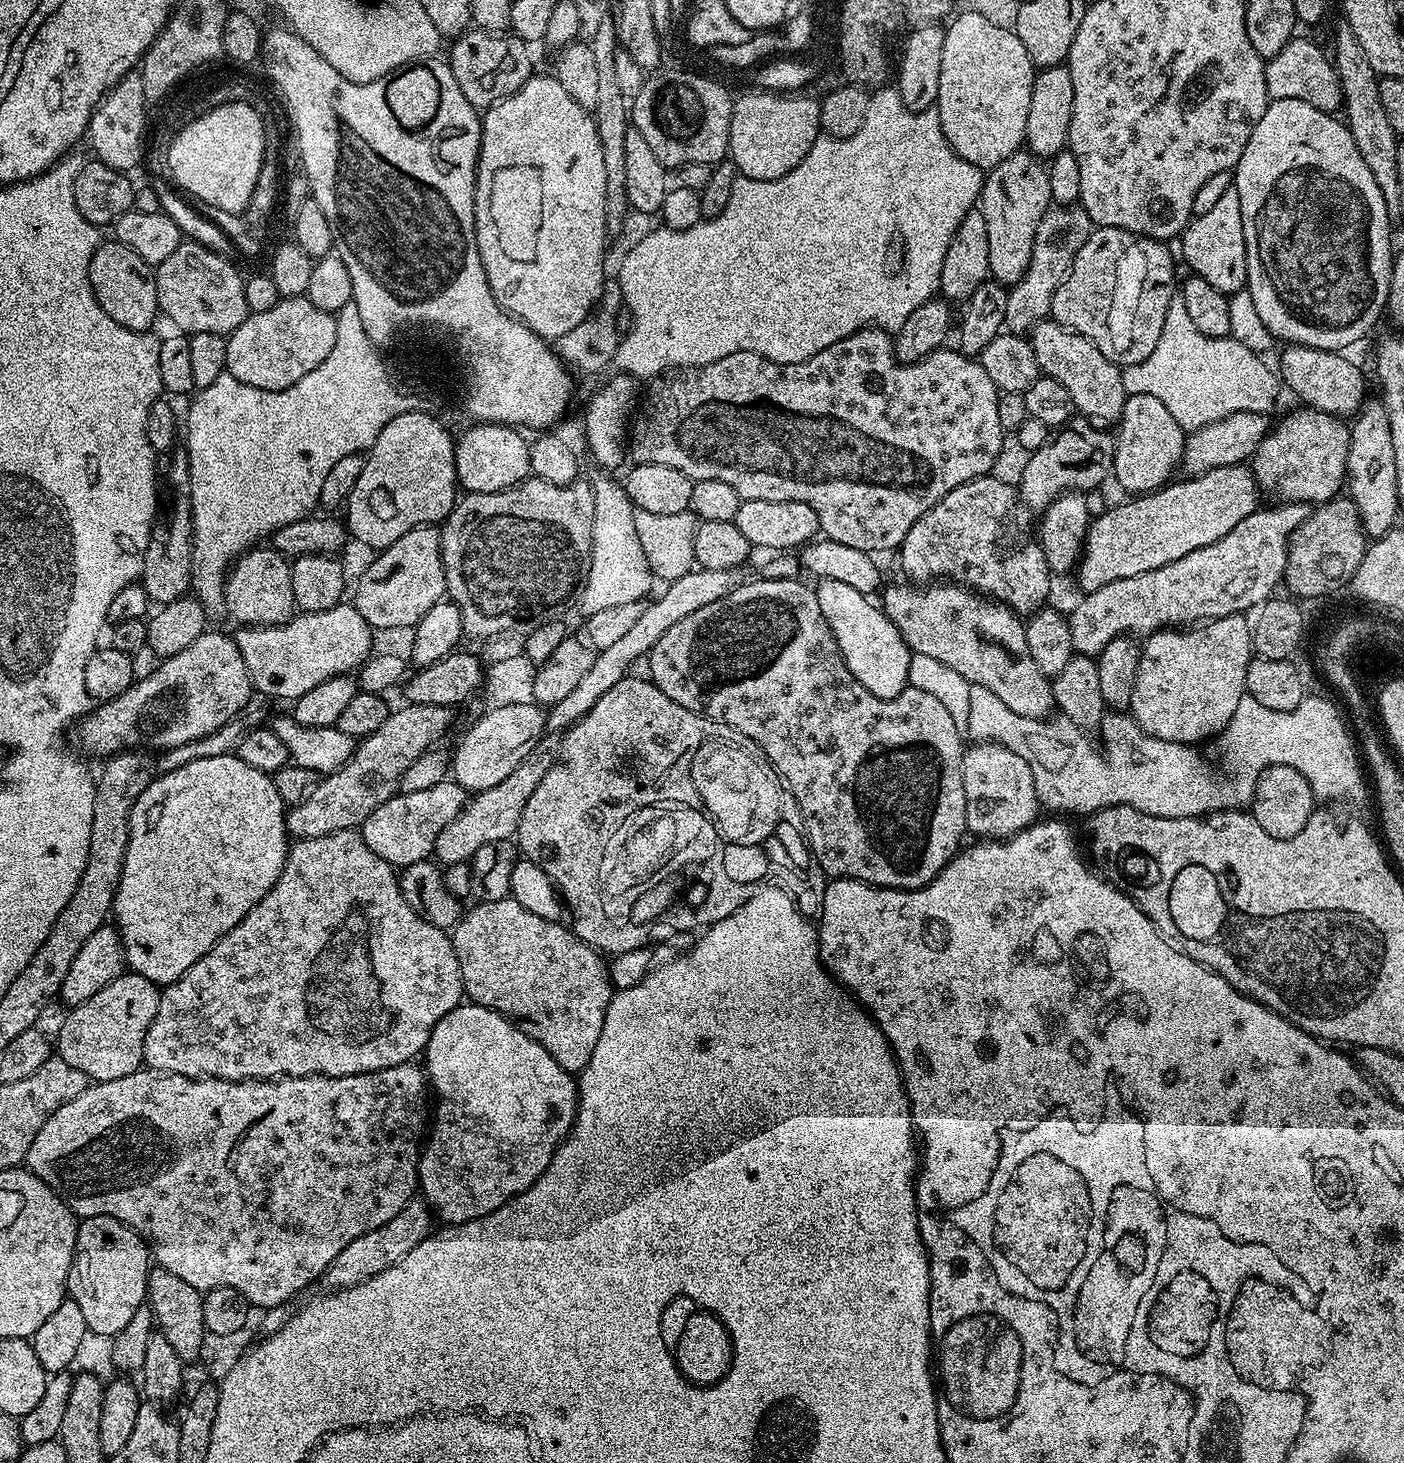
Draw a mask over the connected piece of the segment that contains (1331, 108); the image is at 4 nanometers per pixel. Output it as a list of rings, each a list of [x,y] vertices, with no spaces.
[[[1293,38],[1289,44],[1282,46],[1274,58],[1264,65],[1266,74],[1266,90],[1269,101],[1298,98],[1302,102],[1310,102],[1323,112],[1335,113],[1341,107],[1340,80],[1336,77],[1336,65],[1332,63],[1329,53],[1324,52],[1312,40]]]

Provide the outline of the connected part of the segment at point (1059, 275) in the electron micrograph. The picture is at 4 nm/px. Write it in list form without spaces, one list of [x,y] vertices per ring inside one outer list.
[[[1049,207],[1042,222],[1038,222],[1038,230],[1034,234],[1034,250],[1030,250],[1030,266],[1026,266],[1026,274],[1022,274],[1020,281],[1007,289],[1004,328],[1011,335],[1024,336],[1031,333],[1032,327],[1039,320],[1049,319],[1054,294],[1064,277],[1068,275],[1078,250],[1086,246],[1086,238],[1090,238],[1093,227],[1093,222],[1084,208]]]

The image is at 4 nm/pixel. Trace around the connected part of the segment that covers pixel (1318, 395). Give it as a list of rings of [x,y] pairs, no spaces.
[[[1289,344],[1283,349],[1285,352],[1280,356],[1280,368],[1278,376],[1282,381],[1283,387],[1288,388],[1297,396],[1301,405],[1309,408],[1316,408],[1319,412],[1325,412],[1331,416],[1341,418],[1355,417],[1356,413],[1364,407],[1366,393],[1364,393],[1364,376],[1360,373],[1360,368],[1352,360],[1347,360],[1347,355],[1340,352],[1327,352],[1317,348],[1307,348],[1301,344]]]

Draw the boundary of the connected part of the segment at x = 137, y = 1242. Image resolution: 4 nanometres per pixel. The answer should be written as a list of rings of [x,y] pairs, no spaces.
[[[86,1216],[79,1221],[66,1292],[78,1302],[88,1330],[112,1337],[123,1330],[134,1310],[145,1307],[149,1271],[148,1246],[132,1228],[109,1216]]]

